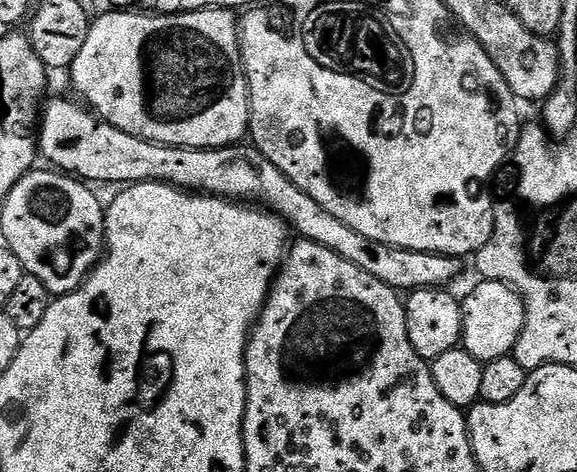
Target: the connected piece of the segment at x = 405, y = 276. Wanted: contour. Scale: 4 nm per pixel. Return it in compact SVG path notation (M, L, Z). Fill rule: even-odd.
M51 99L44 104L43 114L39 119L39 151L43 159L49 162L46 164L64 174L93 185L170 183L171 186L190 193L212 193L222 197L236 197L241 201L260 201L280 215L300 238L315 241L315 245L323 245L323 249L331 249L331 253L339 253L343 261L359 265L363 273L379 277L379 281L398 293L422 291L424 287L448 288L449 282L461 271L460 258L436 255L430 251L399 249L371 241L371 237L363 237L363 233L355 233L355 229L343 225L339 217L327 213L327 209L323 209L323 205L319 205L315 197L303 193L299 185L292 183L274 163L267 161L264 153L252 145L246 146L247 148L245 145L234 145L216 149L168 147L140 139L131 133L123 133L123 129L90 113L80 102L77 104L69 99Z

